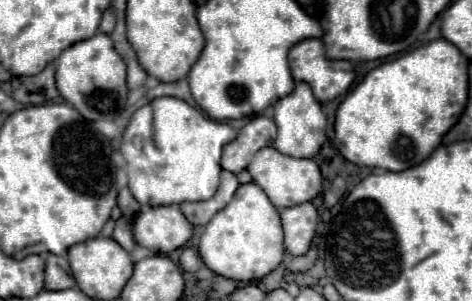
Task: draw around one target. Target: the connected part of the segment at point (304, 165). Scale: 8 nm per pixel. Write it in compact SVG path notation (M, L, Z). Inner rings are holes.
M265 146L263 150L259 150L253 156L247 170L253 176L253 180L265 190L265 194L269 196L273 206L277 206L277 208L287 208L287 206L297 206L297 204L309 202L321 192L321 186L323 186L323 178L321 178L321 172L319 172L319 166L315 160L291 158L291 156L279 154L279 150L275 150L273 146Z

